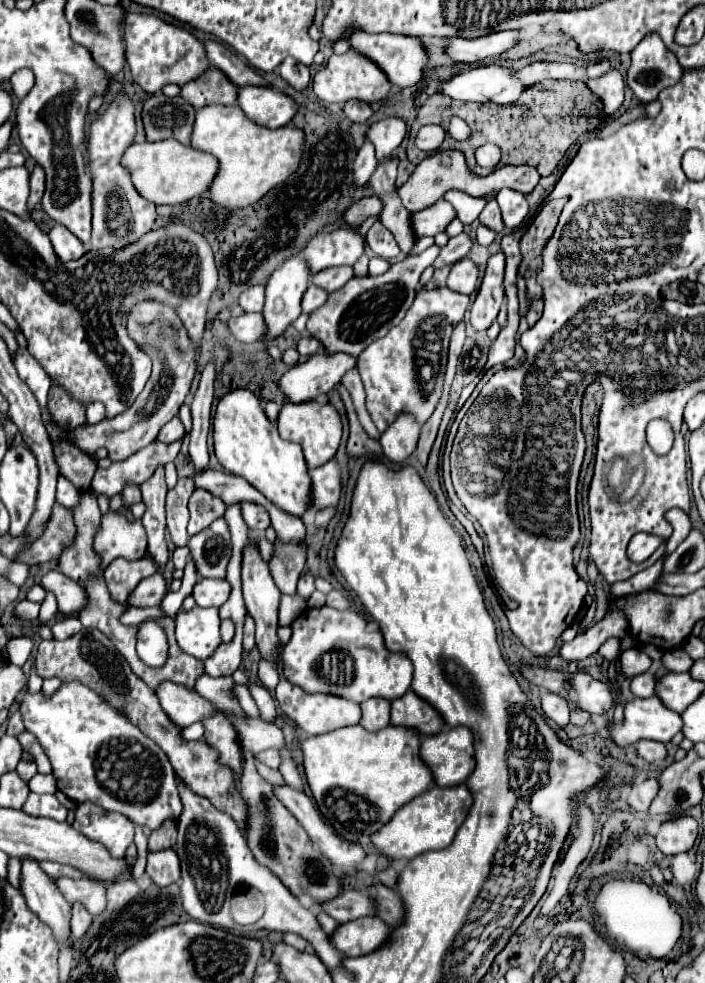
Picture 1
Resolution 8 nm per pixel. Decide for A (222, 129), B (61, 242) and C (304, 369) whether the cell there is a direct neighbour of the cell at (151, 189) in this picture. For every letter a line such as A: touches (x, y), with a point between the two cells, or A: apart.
A: touches (211, 155)
B: apart
C: apart

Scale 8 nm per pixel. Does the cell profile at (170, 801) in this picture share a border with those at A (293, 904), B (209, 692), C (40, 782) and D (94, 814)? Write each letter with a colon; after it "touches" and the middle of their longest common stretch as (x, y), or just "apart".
A: touches (181, 800)
B: apart
C: touches (55, 781)
D: touches (107, 810)

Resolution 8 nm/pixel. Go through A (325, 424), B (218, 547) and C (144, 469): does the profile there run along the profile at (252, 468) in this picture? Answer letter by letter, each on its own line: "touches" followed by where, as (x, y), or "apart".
A: touches (293, 441)
B: apart
C: apart

